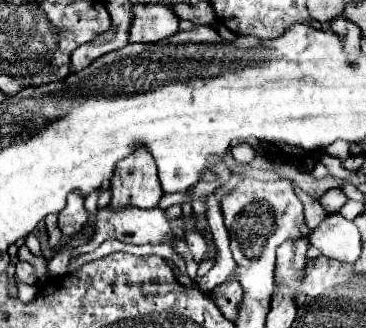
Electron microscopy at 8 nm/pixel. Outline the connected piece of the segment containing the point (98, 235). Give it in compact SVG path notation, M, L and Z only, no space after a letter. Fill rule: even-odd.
M104 208L104 210L98 210L98 214L94 216L92 222L94 222L94 236L92 236L92 240L90 240L88 244L80 246L80 248L74 248L74 250L72 250L72 258L96 250L96 248L98 248L104 240L108 240L108 238L116 238L116 240L126 242L126 244L168 244L168 246L172 246L174 252L178 252L184 260L192 260L192 252L190 252L186 240L176 240L176 236L172 236L170 218L168 218L166 210L162 210L162 208L154 208L154 210L126 208L124 212L110 212L108 208Z

